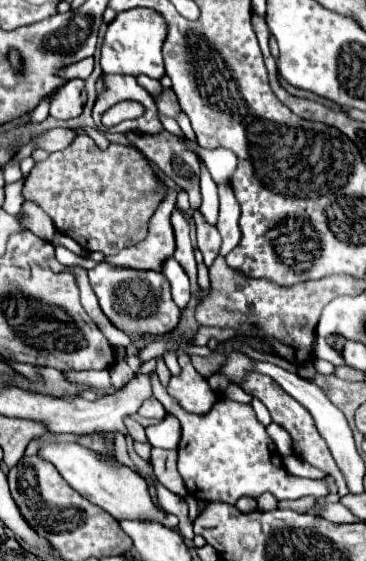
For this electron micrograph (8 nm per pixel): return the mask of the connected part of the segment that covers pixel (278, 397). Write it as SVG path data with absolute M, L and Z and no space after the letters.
M249 376L249 380L245 380L245 384L241 384L241 388L243 388L247 394L251 394L253 398L261 400L261 402L265 404L265 408L269 410L273 422L279 424L281 428L285 428L285 430L291 434L295 456L299 456L301 460L309 462L311 466L315 466L315 468L319 468L319 470L325 470L329 476L333 476L335 482L337 482L337 488L339 488L339 496L349 494L349 488L347 488L347 484L345 484L345 478L341 476L341 470L337 468L337 464L335 464L335 460L333 460L333 456L331 456L325 440L317 434L311 414L305 412L303 406L299 406L283 388L277 388L277 384L273 384L273 380L269 380L269 376Z

